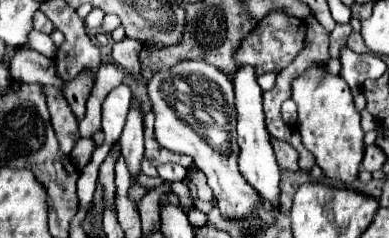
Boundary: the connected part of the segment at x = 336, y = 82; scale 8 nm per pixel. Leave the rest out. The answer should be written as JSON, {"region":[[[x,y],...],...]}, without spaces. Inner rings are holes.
{"region":[[[314,65],[292,81],[292,101],[298,105],[298,131],[302,143],[312,151],[316,163],[330,179],[352,183],[358,177],[364,157],[364,131],[348,83],[340,75],[328,75],[324,65]]]}

